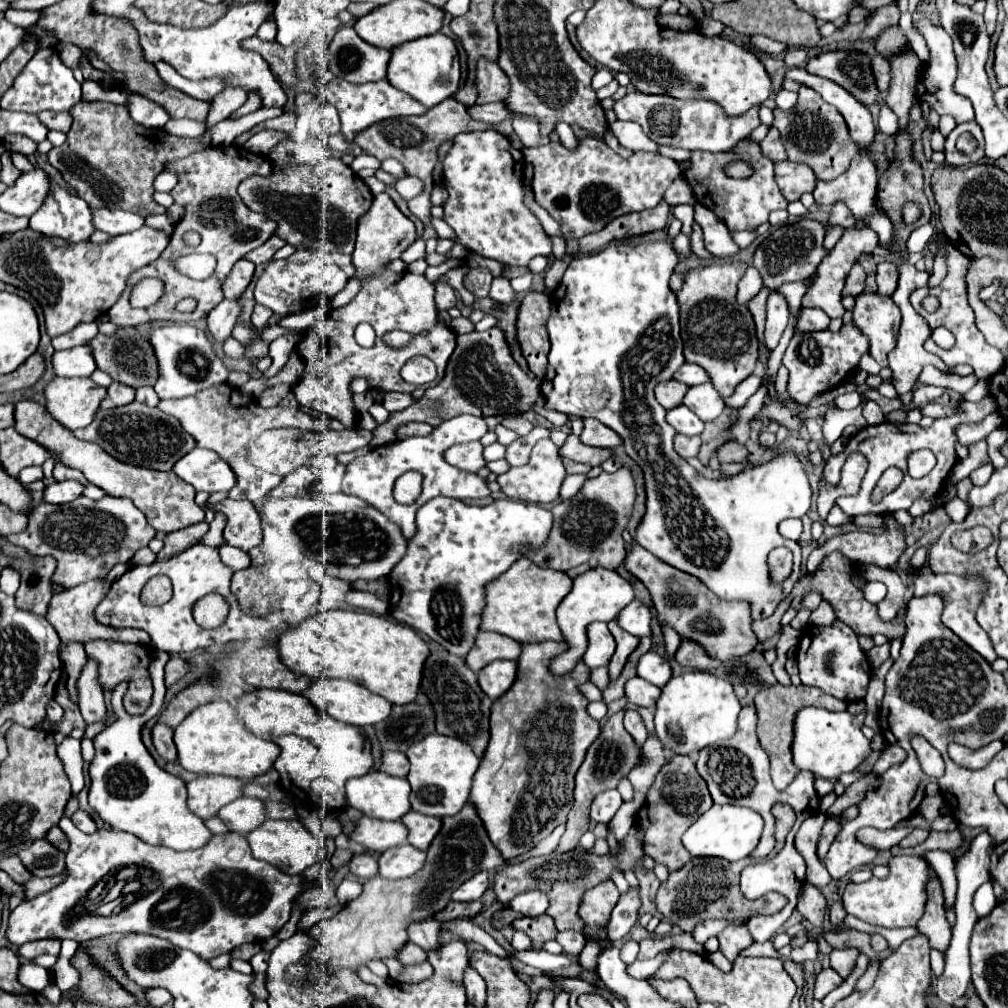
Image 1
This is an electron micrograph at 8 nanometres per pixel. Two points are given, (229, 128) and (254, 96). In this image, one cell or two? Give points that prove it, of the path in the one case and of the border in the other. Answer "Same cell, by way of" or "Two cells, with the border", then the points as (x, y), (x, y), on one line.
Two cells, with the border (229, 118), (238, 119), (238, 117), (243, 117), (244, 115), (255, 113), (256, 111), (258, 111), (258, 109), (261, 108)

